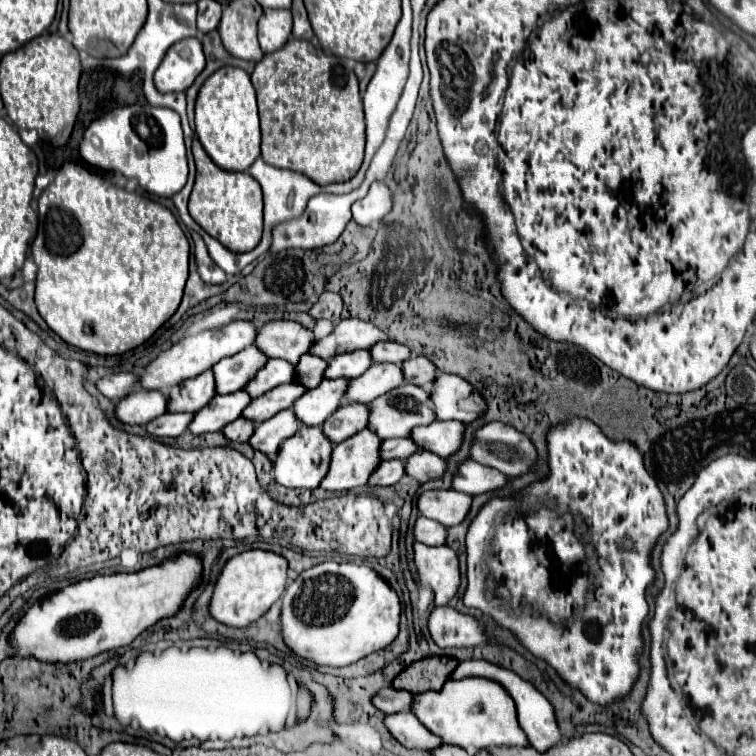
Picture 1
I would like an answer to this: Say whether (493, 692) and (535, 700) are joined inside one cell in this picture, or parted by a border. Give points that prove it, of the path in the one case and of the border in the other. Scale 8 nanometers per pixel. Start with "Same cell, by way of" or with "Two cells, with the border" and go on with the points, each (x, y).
Two cells, with the border (451, 679), (475, 676), (489, 678), (502, 684), (514, 699), (517, 719), (520, 726), (525, 730), (530, 747)

